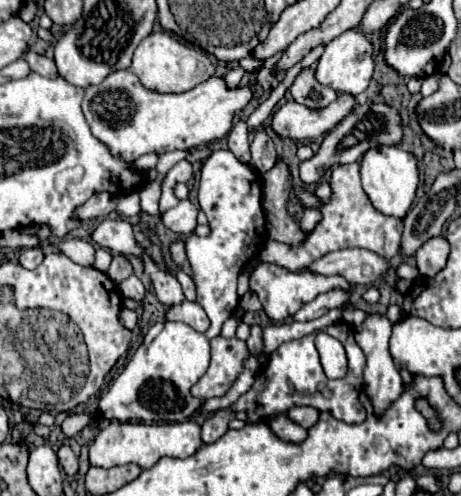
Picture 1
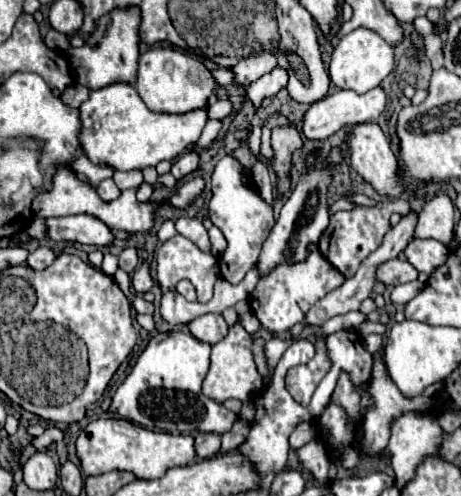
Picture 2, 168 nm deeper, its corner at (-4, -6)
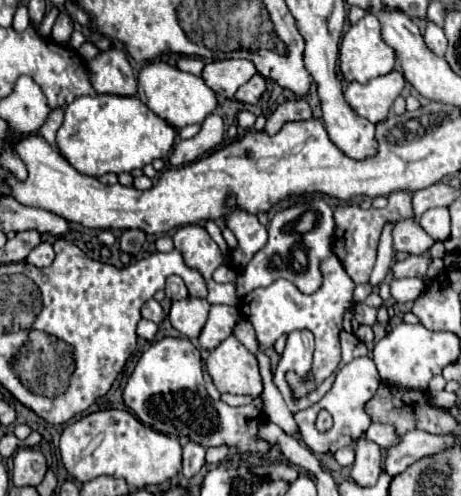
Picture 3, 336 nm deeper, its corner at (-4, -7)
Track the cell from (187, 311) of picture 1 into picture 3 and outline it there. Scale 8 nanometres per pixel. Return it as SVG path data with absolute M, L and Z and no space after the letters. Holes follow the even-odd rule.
M212 305L210 313L208 313L208 321L198 337L200 345L206 351L216 349L234 329L238 319L238 309L236 307L228 307L228 305Z

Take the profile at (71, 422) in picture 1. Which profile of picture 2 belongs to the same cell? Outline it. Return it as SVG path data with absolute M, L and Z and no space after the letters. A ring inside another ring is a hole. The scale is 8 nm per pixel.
M46 428L46 432L36 438L32 444L38 448L38 450L46 450L52 442L60 442L64 438L64 432L60 428Z

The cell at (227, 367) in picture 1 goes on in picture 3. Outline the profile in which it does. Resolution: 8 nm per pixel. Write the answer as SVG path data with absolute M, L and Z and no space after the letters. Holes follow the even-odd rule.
M232 335L208 355L206 365L220 393L250 397L258 397L262 393L262 377L256 355Z

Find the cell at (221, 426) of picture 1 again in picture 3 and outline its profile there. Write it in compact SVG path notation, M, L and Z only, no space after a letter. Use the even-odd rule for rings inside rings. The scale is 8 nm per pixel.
M192 441L184 443L184 447L182 447L182 475L186 479L194 477L202 469L204 455L206 455L206 449L202 445L192 443Z

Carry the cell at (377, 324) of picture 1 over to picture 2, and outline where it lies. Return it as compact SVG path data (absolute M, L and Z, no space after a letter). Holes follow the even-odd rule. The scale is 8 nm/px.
M368 334L364 338L364 348L374 356L374 366L372 366L372 380L370 380L370 398L372 398L372 408L364 414L362 420L362 428L364 428L364 436L362 436L362 446L366 454L378 454L380 450L384 450L388 446L388 438L390 438L390 428L394 424L394 420L398 416L402 416L404 412L410 410L418 410L418 412L428 412L434 406L432 398L426 396L416 396L416 398L404 398L404 394L400 394L400 390L396 390L396 384L392 382L392 378L388 378L388 370L384 370L384 358L382 358L382 336L380 334Z

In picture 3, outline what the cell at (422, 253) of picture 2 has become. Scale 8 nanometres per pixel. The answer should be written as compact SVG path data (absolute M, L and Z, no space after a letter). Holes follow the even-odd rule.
M414 219L396 221L392 225L392 237L394 237L394 251L410 255L428 253L428 247L434 243L434 239Z

